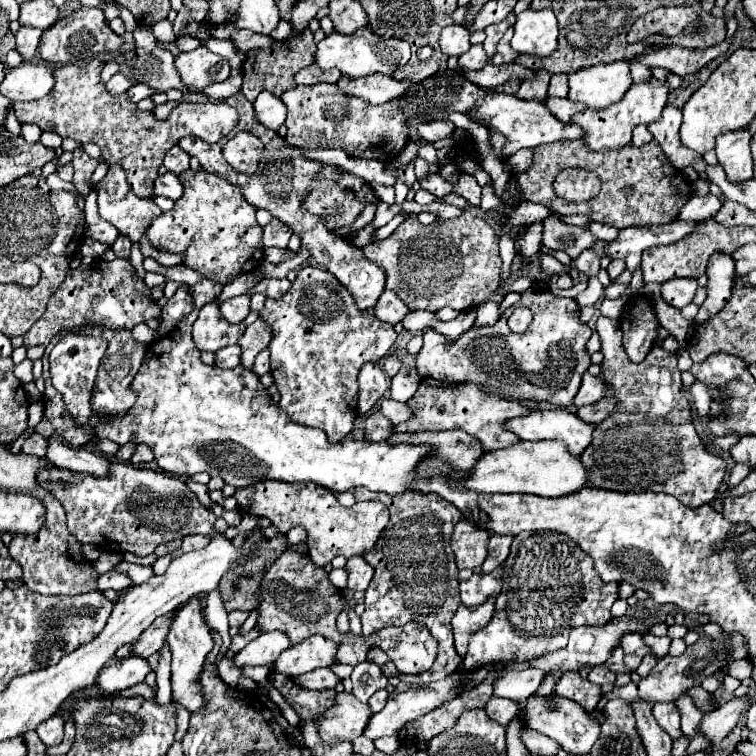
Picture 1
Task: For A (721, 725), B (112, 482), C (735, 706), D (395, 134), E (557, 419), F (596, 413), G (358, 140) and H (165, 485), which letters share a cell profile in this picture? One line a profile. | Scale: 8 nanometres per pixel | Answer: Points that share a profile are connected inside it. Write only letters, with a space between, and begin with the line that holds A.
A C
B H
D G
E
F

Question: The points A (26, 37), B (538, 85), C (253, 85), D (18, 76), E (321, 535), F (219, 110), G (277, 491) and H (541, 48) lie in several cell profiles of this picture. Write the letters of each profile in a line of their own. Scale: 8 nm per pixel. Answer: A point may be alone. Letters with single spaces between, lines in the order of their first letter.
A
B
C
D
E G
F
H

